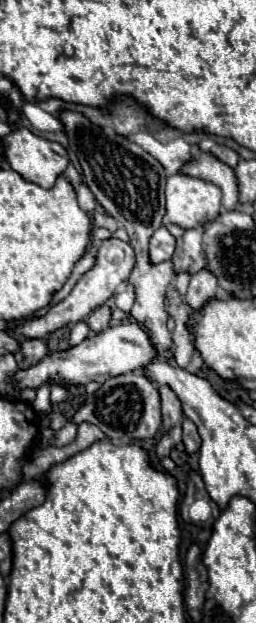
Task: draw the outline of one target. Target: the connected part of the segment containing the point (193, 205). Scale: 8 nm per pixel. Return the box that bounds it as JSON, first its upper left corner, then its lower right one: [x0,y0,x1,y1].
[165,173,221,229]

